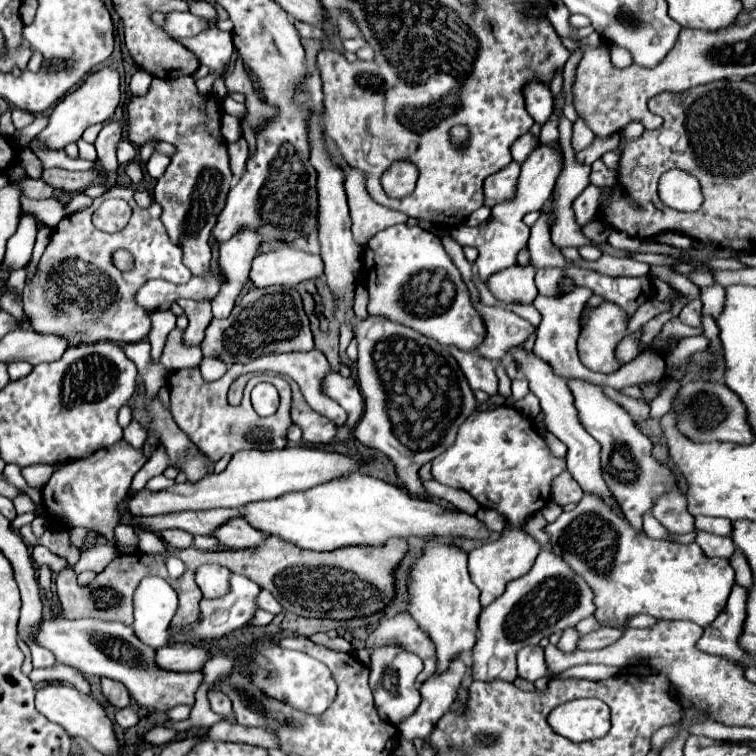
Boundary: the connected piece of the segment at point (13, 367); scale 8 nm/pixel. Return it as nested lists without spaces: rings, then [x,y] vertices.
[[[11,362],[11,364],[9,364],[9,378],[11,378],[11,382],[25,378],[27,372],[31,372],[31,368],[33,368],[33,366],[27,364],[27,362]]]

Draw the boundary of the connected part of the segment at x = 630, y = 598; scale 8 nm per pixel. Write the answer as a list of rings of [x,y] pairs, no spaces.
[[[585,492],[581,502],[573,512],[563,512],[553,524],[549,524],[547,534],[551,536],[553,550],[563,556],[579,572],[587,584],[595,592],[595,618],[603,620],[607,626],[623,628],[625,616],[633,614],[649,614],[655,618],[673,618],[673,620],[691,620],[701,628],[707,628],[719,612],[723,612],[731,588],[735,584],[735,570],[729,564],[729,558],[709,558],[703,550],[691,544],[673,544],[663,540],[651,540],[637,532],[629,520],[613,510],[613,506],[597,496]]]

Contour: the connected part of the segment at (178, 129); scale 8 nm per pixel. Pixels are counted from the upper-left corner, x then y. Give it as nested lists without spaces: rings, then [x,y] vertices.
[[[193,76],[153,78],[147,94],[133,96],[127,104],[127,134],[133,144],[169,142],[175,146],[171,164],[153,188],[153,198],[161,204],[161,222],[173,244],[183,250],[187,268],[203,276],[211,260],[209,236],[225,206],[231,184],[231,168],[226,143],[221,136],[221,104],[213,94],[201,94]]]

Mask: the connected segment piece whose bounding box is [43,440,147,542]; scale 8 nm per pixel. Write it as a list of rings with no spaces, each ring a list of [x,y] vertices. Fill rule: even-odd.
[[[119,440],[111,448],[97,450],[87,460],[73,462],[55,472],[43,488],[43,506],[61,516],[67,526],[83,526],[87,530],[101,532],[107,540],[113,542],[113,526],[119,524],[119,506],[127,498],[133,476],[143,468],[145,462],[147,456],[143,450],[133,448],[125,440]]]

